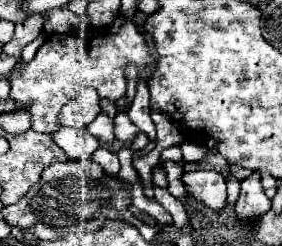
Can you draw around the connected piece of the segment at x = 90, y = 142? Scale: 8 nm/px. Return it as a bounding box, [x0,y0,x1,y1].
[54,128,122,158]

